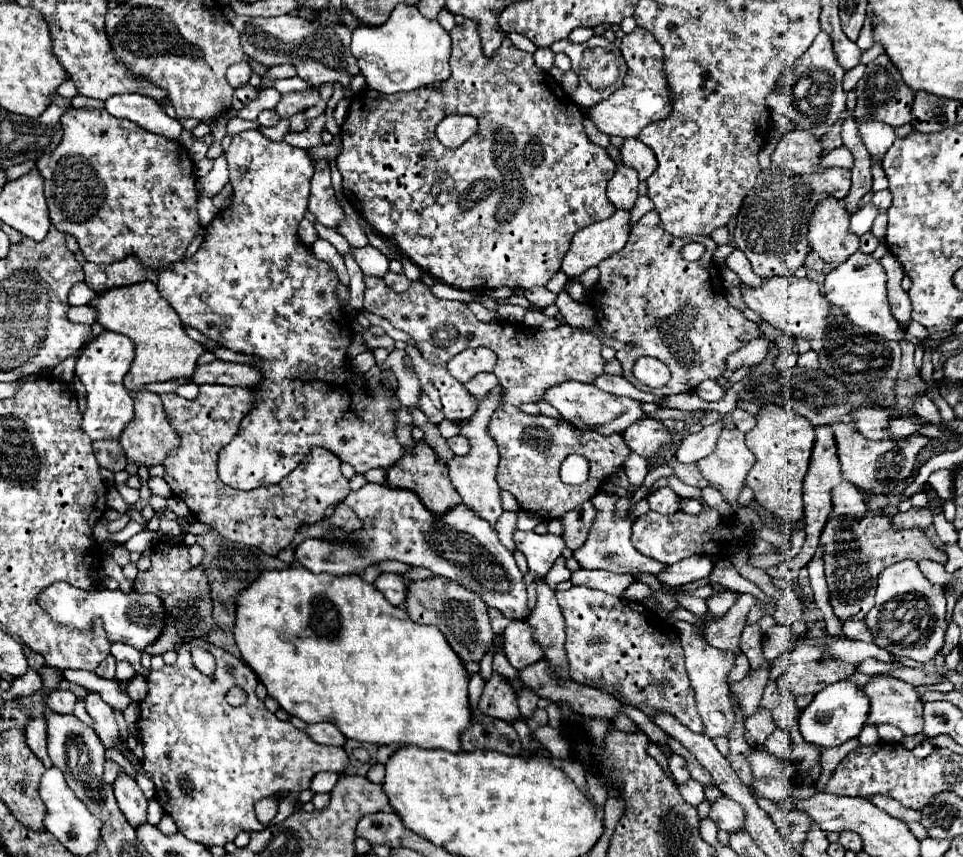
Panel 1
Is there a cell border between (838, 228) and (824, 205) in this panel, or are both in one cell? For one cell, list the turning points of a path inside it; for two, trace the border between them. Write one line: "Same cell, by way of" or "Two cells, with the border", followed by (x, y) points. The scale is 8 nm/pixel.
Same cell, by way of (837, 224)

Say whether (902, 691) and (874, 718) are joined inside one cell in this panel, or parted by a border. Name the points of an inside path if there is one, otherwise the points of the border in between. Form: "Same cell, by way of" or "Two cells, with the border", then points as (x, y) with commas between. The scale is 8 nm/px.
Same cell, by way of (906, 694)

